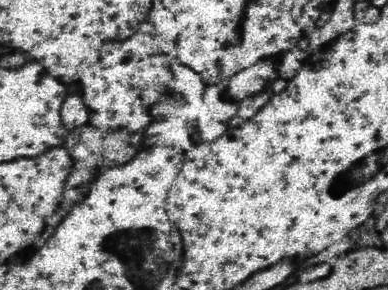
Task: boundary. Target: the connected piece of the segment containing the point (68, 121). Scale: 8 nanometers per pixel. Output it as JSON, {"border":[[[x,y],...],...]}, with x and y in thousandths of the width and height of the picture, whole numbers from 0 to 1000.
{"border":[[[178,328],[157,369],[157,410],[162,431],[173,445],[193,445],[193,438],[214,438],[229,410],[229,383],[219,369],[219,355],[198,334],[198,328]]]}

